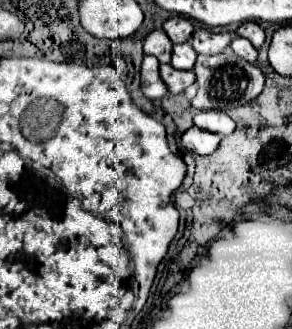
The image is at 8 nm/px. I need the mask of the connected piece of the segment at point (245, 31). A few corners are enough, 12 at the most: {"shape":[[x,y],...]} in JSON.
{"shape":[[244,22],[236,36],[248,38],[256,48],[266,40],[256,22]]}

